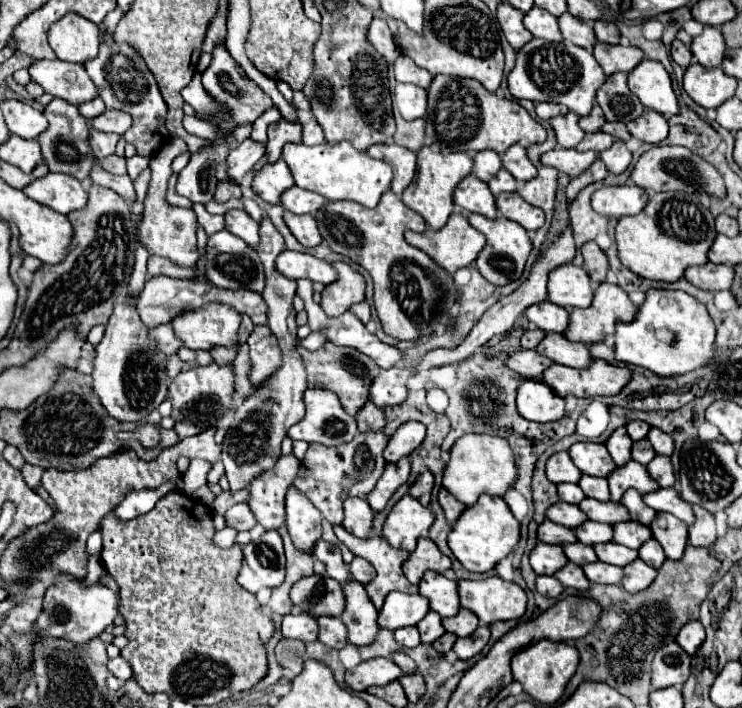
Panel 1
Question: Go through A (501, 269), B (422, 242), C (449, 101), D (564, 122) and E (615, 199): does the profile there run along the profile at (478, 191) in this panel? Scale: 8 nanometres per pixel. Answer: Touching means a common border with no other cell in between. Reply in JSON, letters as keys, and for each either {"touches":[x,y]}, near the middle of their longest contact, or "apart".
{"A":{"touches":[483,215]},"B":{"touches":[462,210]},"C":"apart","D":"apart","E":"apart"}

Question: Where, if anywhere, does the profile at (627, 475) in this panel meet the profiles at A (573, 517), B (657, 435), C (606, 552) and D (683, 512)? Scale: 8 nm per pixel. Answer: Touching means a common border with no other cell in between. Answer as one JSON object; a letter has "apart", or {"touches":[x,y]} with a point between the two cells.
{"A":"apart","B":"apart","C":"apart","D":{"touches":[651,491]}}

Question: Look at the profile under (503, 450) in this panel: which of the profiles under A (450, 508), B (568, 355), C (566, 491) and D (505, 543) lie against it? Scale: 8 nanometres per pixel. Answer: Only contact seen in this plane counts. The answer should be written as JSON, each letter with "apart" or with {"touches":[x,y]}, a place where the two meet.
{"A":{"touches":[454,496]},"B":"apart","C":"apart","D":{"touches":[484,494]}}

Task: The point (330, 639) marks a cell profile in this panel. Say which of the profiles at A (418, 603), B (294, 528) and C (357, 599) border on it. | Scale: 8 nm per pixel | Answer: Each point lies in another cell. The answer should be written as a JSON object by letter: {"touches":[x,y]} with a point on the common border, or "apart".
{"A":"apart","B":"apart","C":{"touches":[345,627]}}

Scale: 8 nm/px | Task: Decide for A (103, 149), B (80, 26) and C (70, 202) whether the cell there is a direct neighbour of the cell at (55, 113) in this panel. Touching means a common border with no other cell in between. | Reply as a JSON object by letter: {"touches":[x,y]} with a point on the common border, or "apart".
{"A":{"touches":[92,149]},"B":"apart","C":{"touches":[66,173]}}

